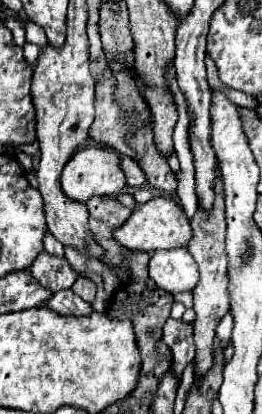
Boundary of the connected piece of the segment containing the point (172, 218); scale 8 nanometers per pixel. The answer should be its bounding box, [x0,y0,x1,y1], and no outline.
[113,197,193,251]

